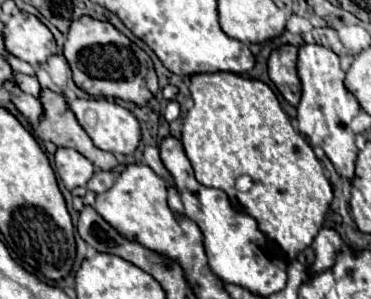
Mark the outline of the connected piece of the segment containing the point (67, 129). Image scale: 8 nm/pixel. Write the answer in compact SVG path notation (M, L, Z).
M43 89L39 95L39 101L43 105L43 115L37 125L37 137L43 141L53 141L57 147L73 147L83 157L87 157L93 165L109 171L117 165L117 159L113 153L101 151L93 145L89 135L83 131L83 127L77 123L73 111L69 109L63 95Z

